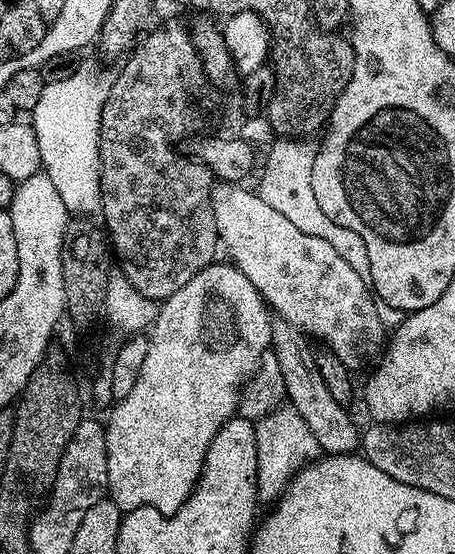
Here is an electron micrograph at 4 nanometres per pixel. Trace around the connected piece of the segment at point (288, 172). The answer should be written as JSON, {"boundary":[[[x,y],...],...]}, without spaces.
{"boundary":[[[277,137],[276,143],[268,150],[268,159],[264,162],[264,175],[260,178],[258,193],[262,200],[285,214],[296,214],[296,210],[308,210],[304,218],[299,218],[296,223],[302,232],[310,232],[310,236],[318,236],[318,240],[326,240],[350,268],[360,268],[364,256],[364,245],[362,240],[354,232],[334,224],[330,216],[325,218],[312,218],[316,214],[318,200],[314,197],[312,187],[312,173],[314,172],[314,160],[316,159],[317,147],[310,144],[311,141],[301,140],[299,137]]]}

